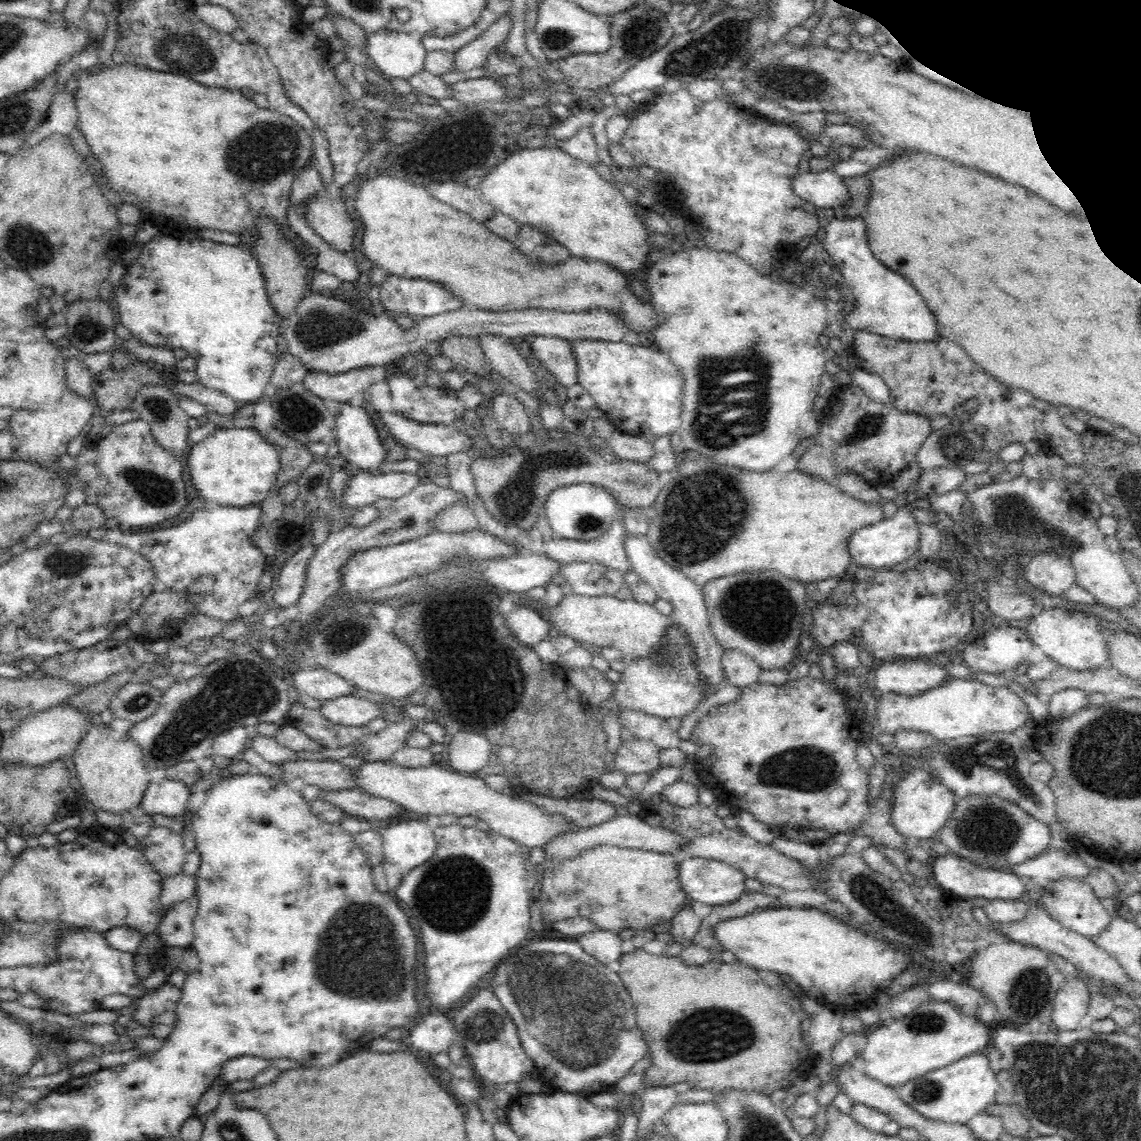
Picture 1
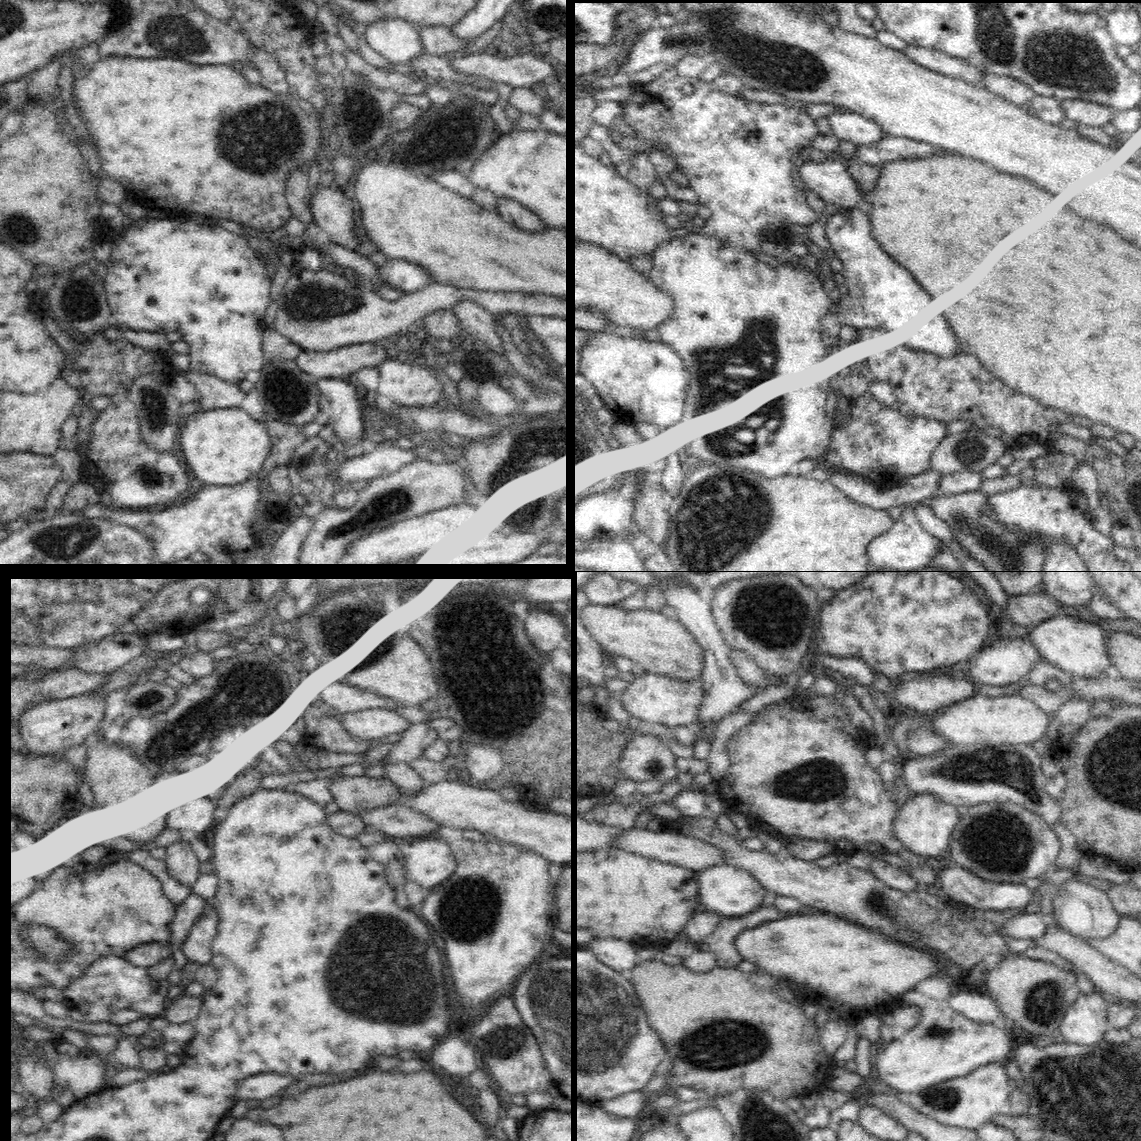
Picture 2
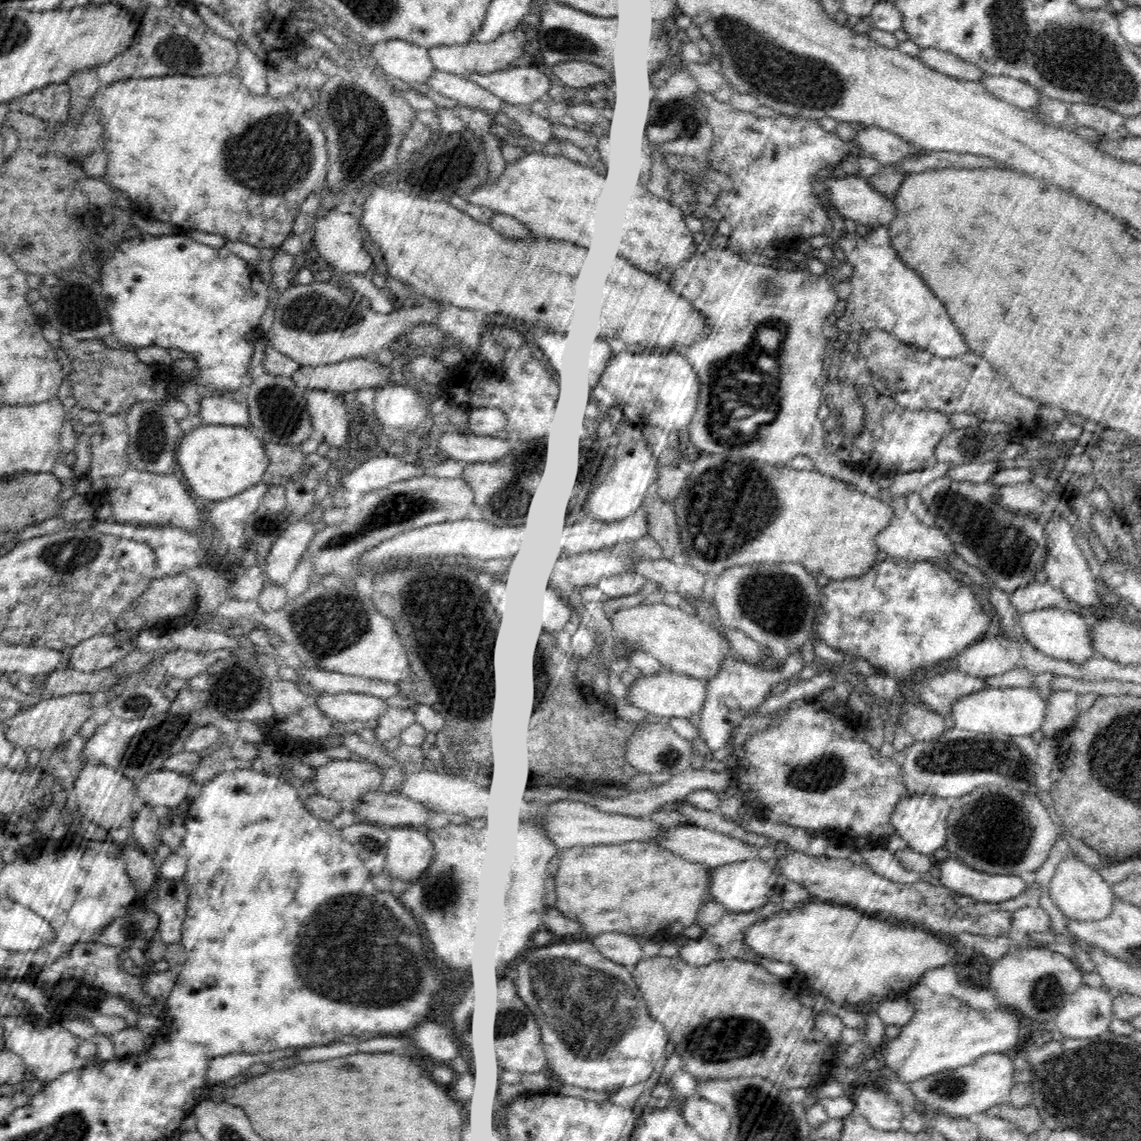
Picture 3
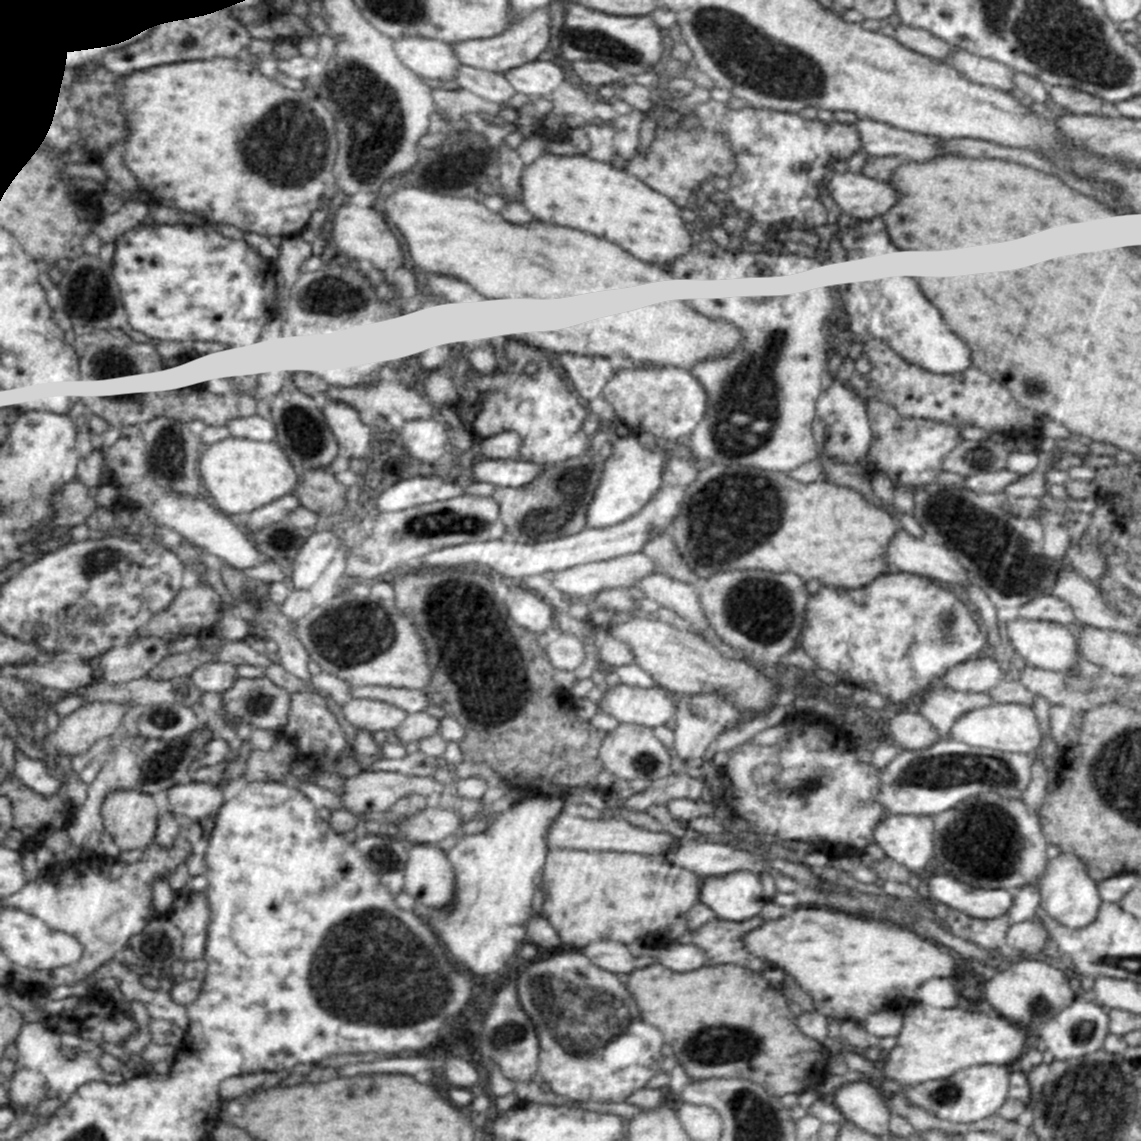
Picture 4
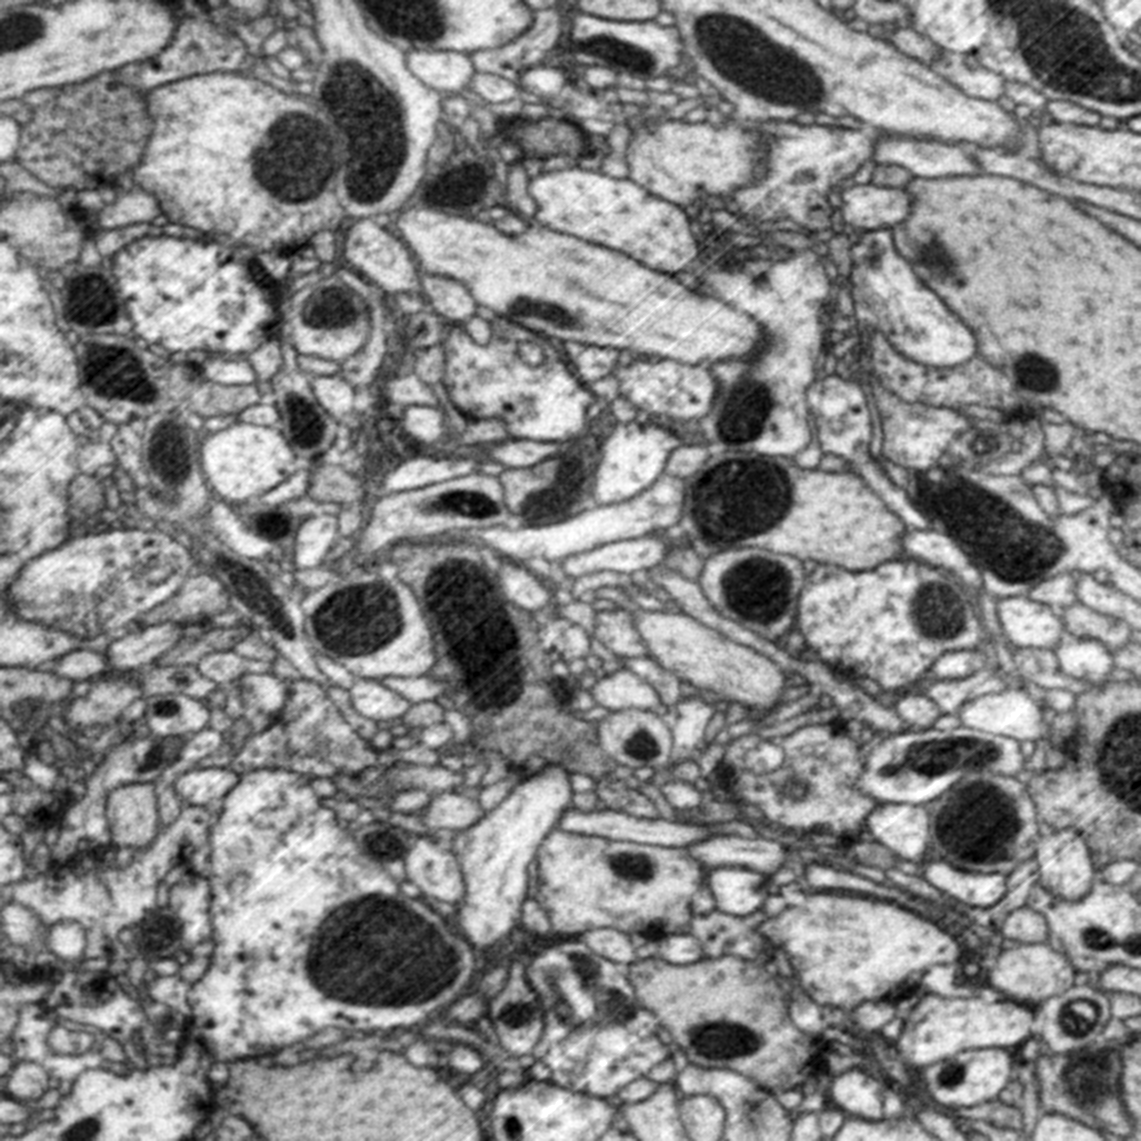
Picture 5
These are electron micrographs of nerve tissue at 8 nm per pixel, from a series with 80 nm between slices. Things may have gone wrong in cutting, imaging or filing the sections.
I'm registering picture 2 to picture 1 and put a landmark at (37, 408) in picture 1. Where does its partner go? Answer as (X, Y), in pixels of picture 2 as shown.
(26, 391)

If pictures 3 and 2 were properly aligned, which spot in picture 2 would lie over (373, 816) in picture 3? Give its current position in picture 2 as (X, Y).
(399, 832)

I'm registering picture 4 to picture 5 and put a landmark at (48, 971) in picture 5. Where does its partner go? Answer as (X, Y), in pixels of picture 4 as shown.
(50, 983)

